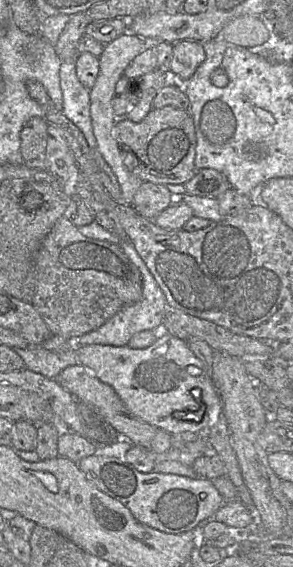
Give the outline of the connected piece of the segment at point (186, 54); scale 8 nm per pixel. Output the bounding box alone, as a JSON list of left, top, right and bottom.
[170,40,205,82]

